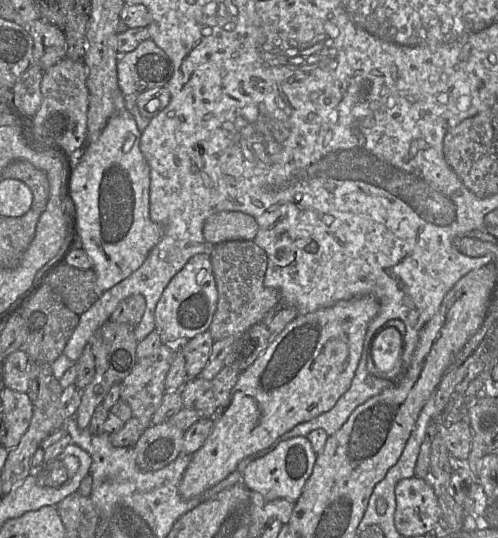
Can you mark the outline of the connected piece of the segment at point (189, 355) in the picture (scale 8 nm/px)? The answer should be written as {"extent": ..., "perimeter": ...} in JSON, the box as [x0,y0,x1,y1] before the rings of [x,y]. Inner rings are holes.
{"extent":[177,330,214,378],"perimeter":[[[207,330],[189,341],[182,343],[180,349],[177,349],[185,357],[188,378],[200,376],[209,360],[214,341],[211,333]]]}

